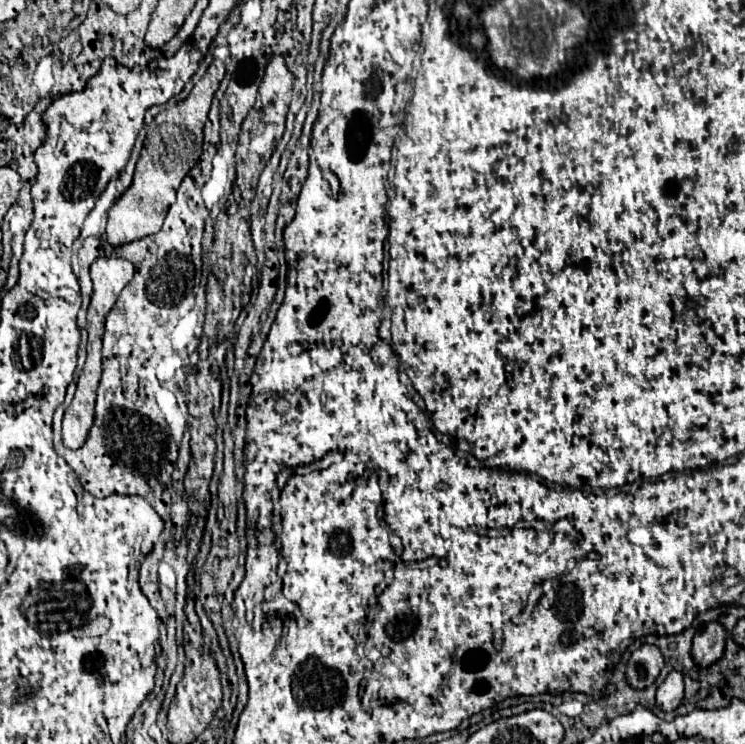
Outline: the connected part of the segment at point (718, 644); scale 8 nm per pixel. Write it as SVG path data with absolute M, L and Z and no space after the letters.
M709 622L695 638L693 638L693 660L699 668L709 668L723 656L725 648L725 628L719 622Z

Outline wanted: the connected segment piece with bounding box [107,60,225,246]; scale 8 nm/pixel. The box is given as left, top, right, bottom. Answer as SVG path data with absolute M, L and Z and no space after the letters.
M213 60L205 76L193 86L191 94L171 110L163 110L149 124L147 138L141 150L141 158L135 168L131 186L121 194L121 198L109 210L107 222L107 242L111 246L121 246L127 242L153 236L161 230L169 206L175 202L175 192L181 180L197 164L203 146L203 126L207 122L211 100L225 76L225 66L221 60Z

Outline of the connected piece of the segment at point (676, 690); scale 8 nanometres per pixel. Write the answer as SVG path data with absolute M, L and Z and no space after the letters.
M669 672L665 682L657 688L657 706L663 712L673 712L679 708L683 700L683 674L681 672Z

